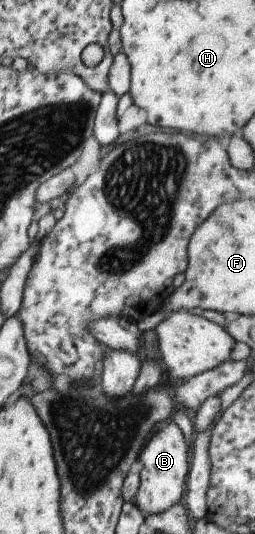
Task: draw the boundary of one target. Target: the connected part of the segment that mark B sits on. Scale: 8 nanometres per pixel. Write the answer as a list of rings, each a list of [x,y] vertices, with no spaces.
[[[169,420],[162,429],[156,429],[154,435],[150,437],[150,441],[142,447],[138,461],[143,463],[143,467],[140,471],[140,485],[134,502],[145,517],[158,515],[158,513],[170,509],[184,497],[186,493],[185,484],[190,469],[188,450],[184,434],[172,420]]]

